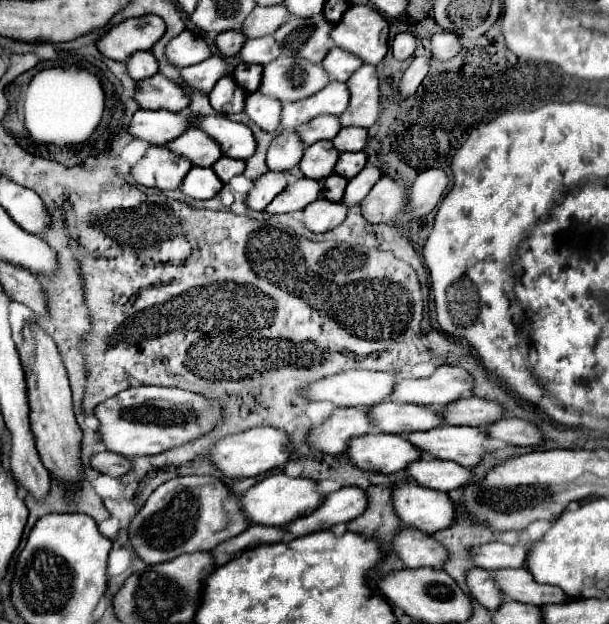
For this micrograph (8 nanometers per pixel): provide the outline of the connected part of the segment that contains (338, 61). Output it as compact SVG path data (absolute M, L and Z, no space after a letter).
M332 48L328 56L322 60L324 70L338 82L346 82L348 76L352 76L352 72L360 68L360 64L364 62L358 56L352 56L350 52L344 52L342 48Z

